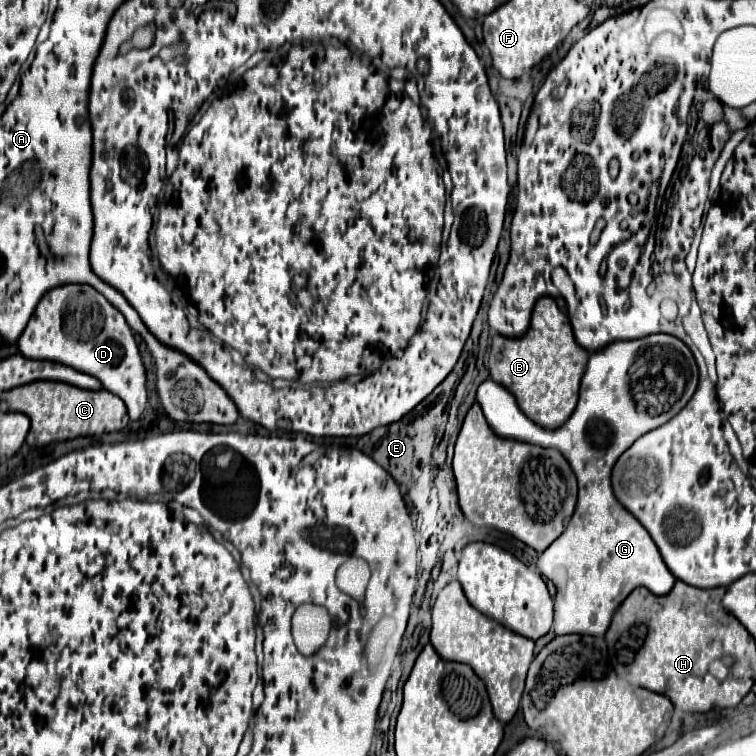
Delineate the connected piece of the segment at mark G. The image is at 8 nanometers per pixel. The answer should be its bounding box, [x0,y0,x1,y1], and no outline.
[476,334,698,636]

